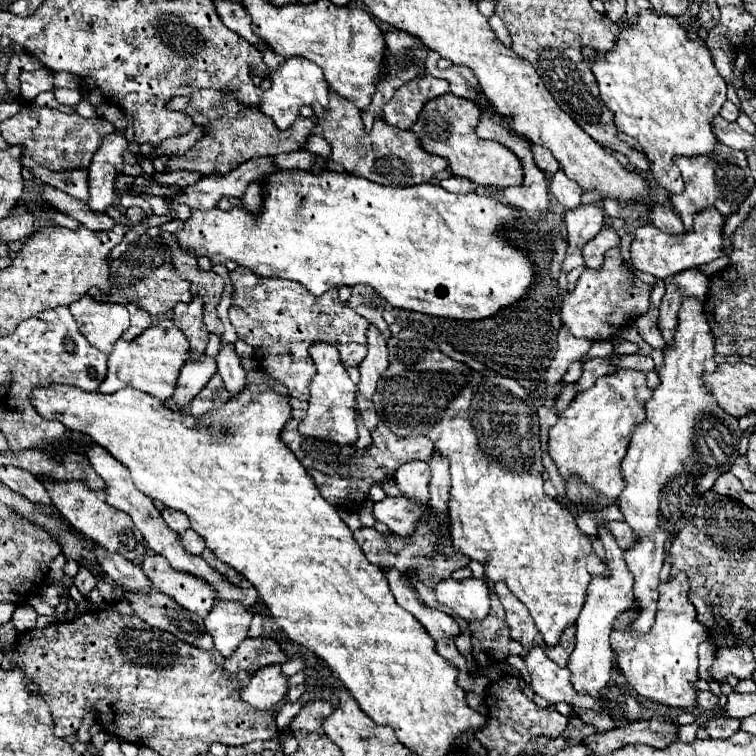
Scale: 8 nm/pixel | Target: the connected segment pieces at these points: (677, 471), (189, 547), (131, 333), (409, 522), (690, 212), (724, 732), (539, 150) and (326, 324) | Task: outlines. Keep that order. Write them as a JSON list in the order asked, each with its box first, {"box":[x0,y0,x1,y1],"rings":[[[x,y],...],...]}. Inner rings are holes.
[{"box":[620,298,742,634],"rings":[[[686,298],[686,302],[680,306],[678,314],[678,326],[674,334],[674,344],[664,348],[664,364],[658,370],[660,384],[654,388],[652,398],[646,402],[646,420],[636,428],[628,454],[622,460],[622,476],[626,480],[626,488],[620,494],[620,510],[624,514],[624,520],[634,528],[636,542],[632,548],[624,552],[628,570],[634,574],[634,596],[636,604],[640,604],[640,614],[632,624],[634,634],[648,632],[654,624],[656,614],[656,602],[658,602],[658,572],[664,564],[664,542],[668,536],[676,536],[680,528],[684,528],[696,514],[698,498],[708,492],[716,478],[732,468],[738,454],[738,444],[742,440],[742,430],[738,426],[738,420],[732,418],[728,412],[724,412],[718,402],[712,398],[712,392],[704,386],[702,374],[710,372],[710,362],[714,360],[714,338],[712,330],[708,326],[708,318],[704,314],[702,302],[696,302],[696,298]],[[706,440],[714,440],[714,458],[710,456],[710,448],[706,446]],[[706,460],[720,460],[720,472],[718,468],[710,468]]]},{"box":[180,530,206,554],"rings":[[[184,530],[180,534],[180,538],[182,538],[182,544],[184,544],[188,554],[202,554],[202,550],[206,548],[204,542],[198,538],[198,534],[194,530]]]},{"box":[122,304,152,340],"rings":[[[128,304],[128,312],[130,312],[130,328],[122,334],[122,338],[124,340],[132,340],[132,338],[136,338],[136,336],[140,336],[146,328],[150,328],[150,324],[152,324],[152,318],[150,318],[150,314],[148,312],[144,312],[144,310],[140,310],[138,306],[134,306],[134,304]]]},{"box":[374,498,420,536],"rings":[[[384,498],[374,504],[376,520],[388,524],[388,528],[398,536],[408,536],[420,520],[420,506],[416,502],[406,502],[408,498]]]},{"box":[670,144,754,228],"rings":[[[716,144],[716,150],[712,150],[712,154],[700,154],[696,158],[674,158],[674,162],[682,172],[684,192],[670,194],[670,202],[686,228],[690,228],[690,218],[684,216],[696,216],[706,206],[716,206],[722,212],[722,216],[728,218],[732,212],[738,210],[738,206],[746,200],[754,186],[754,178],[750,174],[744,152],[732,150],[724,144]]]},{"box":[704,718,740,738],"rings":[[[714,718],[704,724],[706,732],[710,738],[728,738],[740,730],[740,720],[724,720],[724,718]]]},{"box":[530,142,560,174],"rings":[[[530,142],[530,150],[532,150],[532,154],[534,154],[534,160],[538,162],[536,166],[538,168],[542,168],[546,174],[554,174],[554,172],[558,172],[560,170],[560,164],[558,164],[558,160],[552,156],[552,152],[550,150],[546,150],[544,146],[538,146],[538,144],[532,144]]]},{"box":[230,266,368,400],"rings":[[[242,266],[230,272],[230,280],[234,286],[230,306],[232,326],[238,338],[254,348],[256,362],[288,388],[288,396],[308,400],[308,384],[316,374],[308,348],[316,340],[336,344],[346,366],[358,366],[364,360],[368,320],[346,306],[346,302],[340,302],[336,288],[330,288],[322,296],[314,296],[298,282],[264,278]]]}]

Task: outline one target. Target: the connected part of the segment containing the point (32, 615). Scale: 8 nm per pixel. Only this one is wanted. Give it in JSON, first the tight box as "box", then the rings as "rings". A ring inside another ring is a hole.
{"box":[12,604,38,632],"rings":[[[20,604],[20,606],[16,608],[14,616],[12,616],[12,622],[14,622],[14,626],[16,626],[20,632],[26,632],[26,630],[34,628],[36,618],[38,618],[38,614],[36,614],[36,610],[34,610],[32,606]]]}

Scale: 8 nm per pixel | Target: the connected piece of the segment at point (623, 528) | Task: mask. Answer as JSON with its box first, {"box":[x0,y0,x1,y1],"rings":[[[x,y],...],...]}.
{"box":[608,522,632,550],"rings":[[[608,522],[608,528],[612,530],[612,534],[622,550],[626,550],[632,544],[632,528],[626,522]]]}

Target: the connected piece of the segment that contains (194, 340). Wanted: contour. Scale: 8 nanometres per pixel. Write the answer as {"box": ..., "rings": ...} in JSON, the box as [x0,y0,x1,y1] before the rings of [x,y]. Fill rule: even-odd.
{"box":[172,296,208,360],"rings":[[[192,296],[192,302],[188,304],[178,302],[172,310],[172,320],[186,334],[190,342],[190,360],[200,358],[206,350],[208,330],[204,328],[202,314],[204,314],[204,302],[200,300],[200,296]]]}

